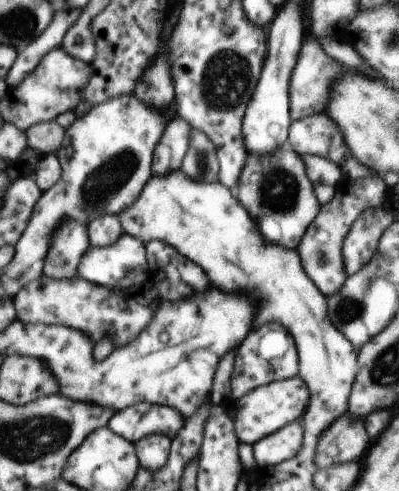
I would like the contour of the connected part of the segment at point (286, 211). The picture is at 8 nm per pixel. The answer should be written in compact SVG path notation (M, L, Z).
M288 145L269 156L247 154L235 195L255 220L263 242L279 244L283 248L297 249L307 227L315 220L321 208L313 184L307 178L305 162Z

